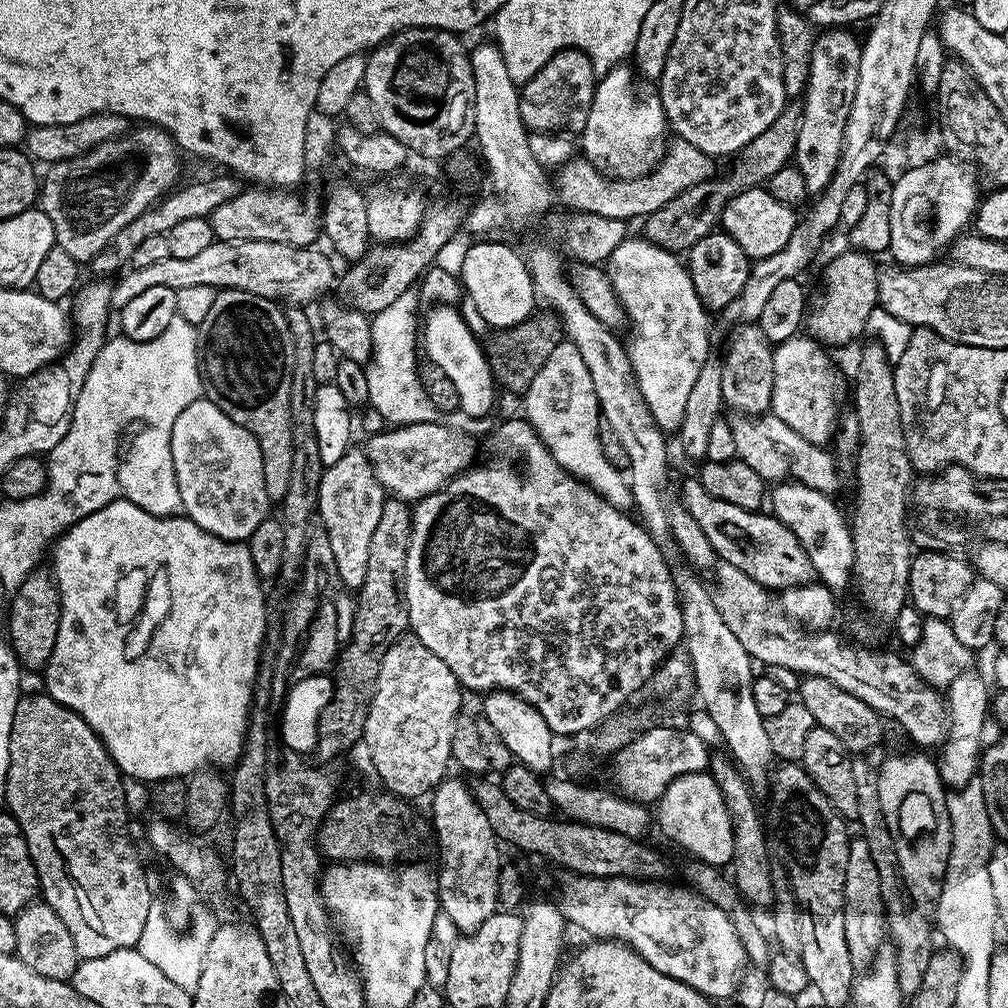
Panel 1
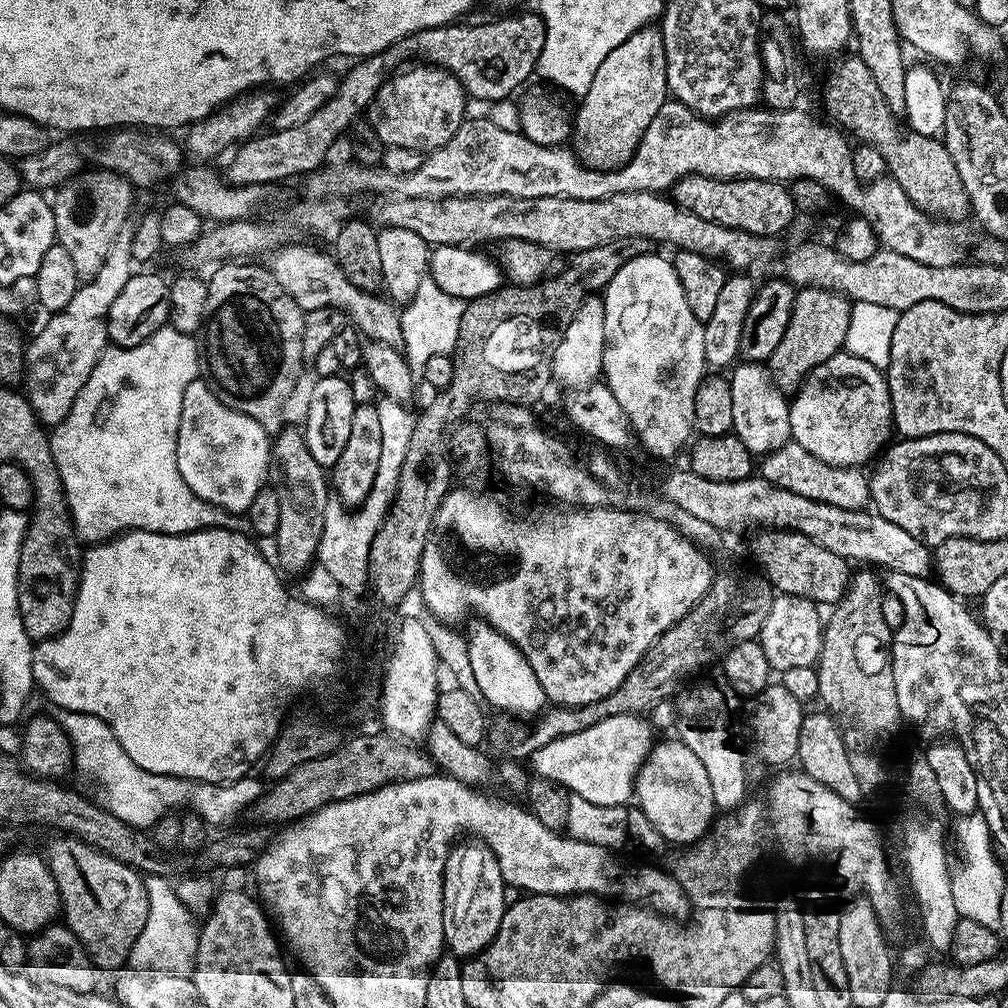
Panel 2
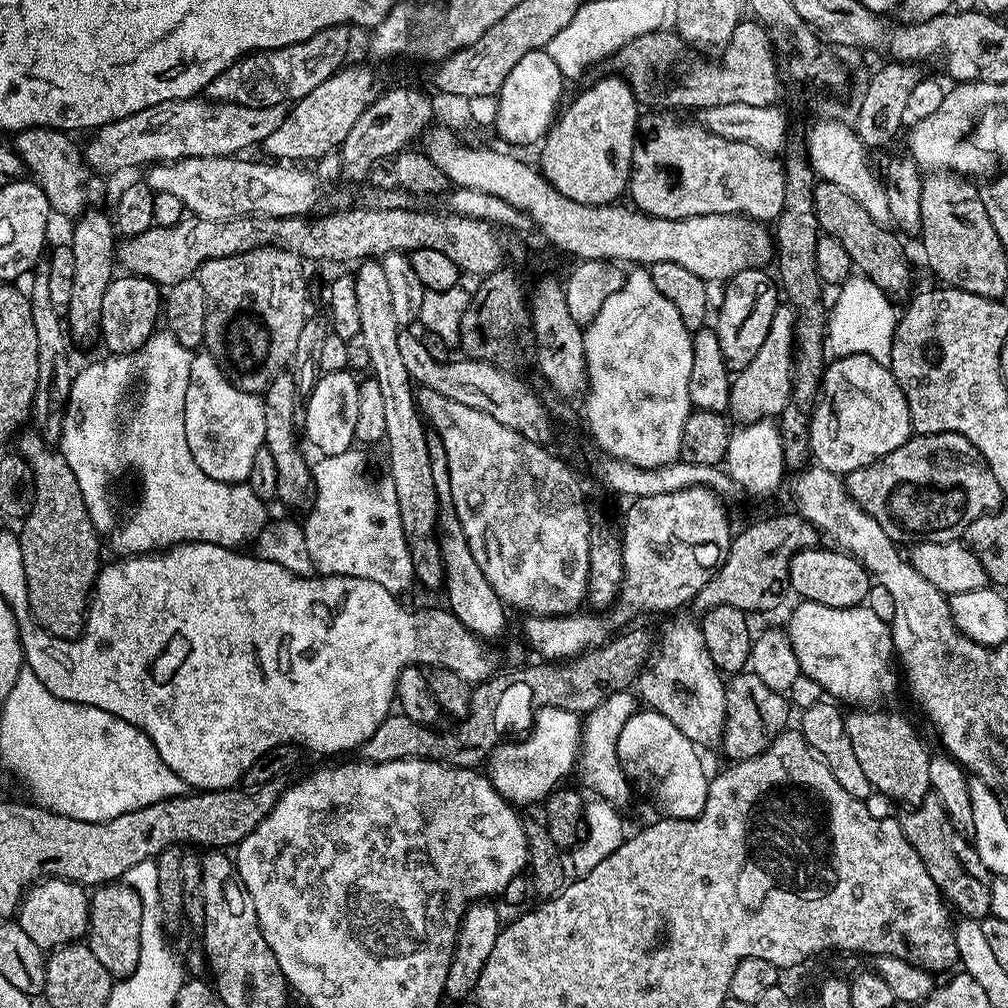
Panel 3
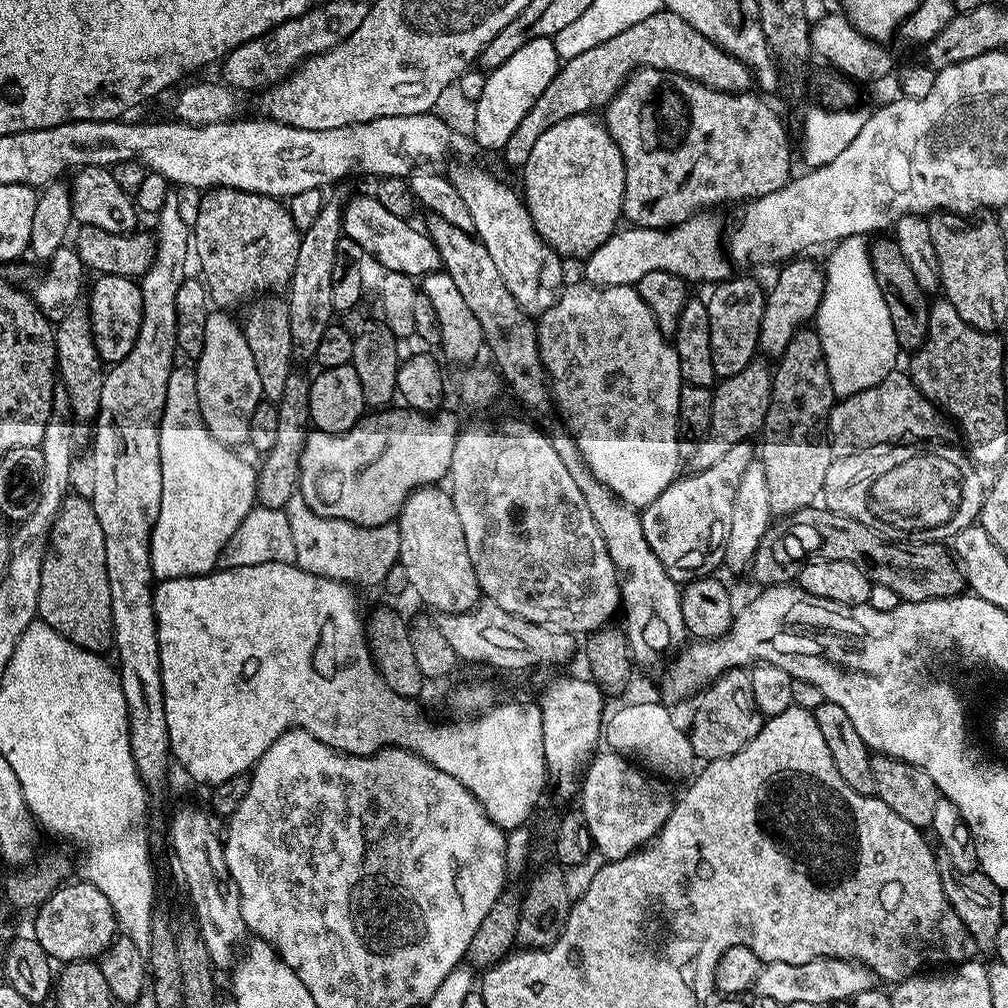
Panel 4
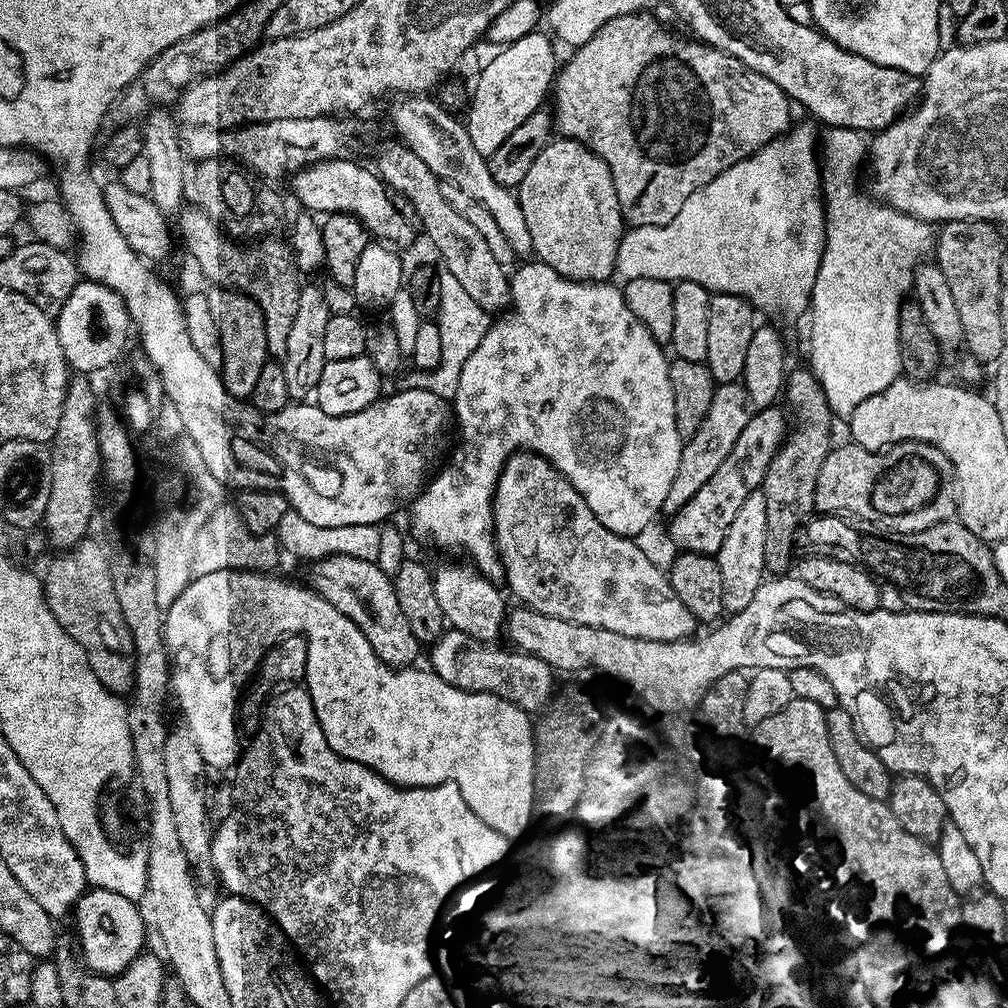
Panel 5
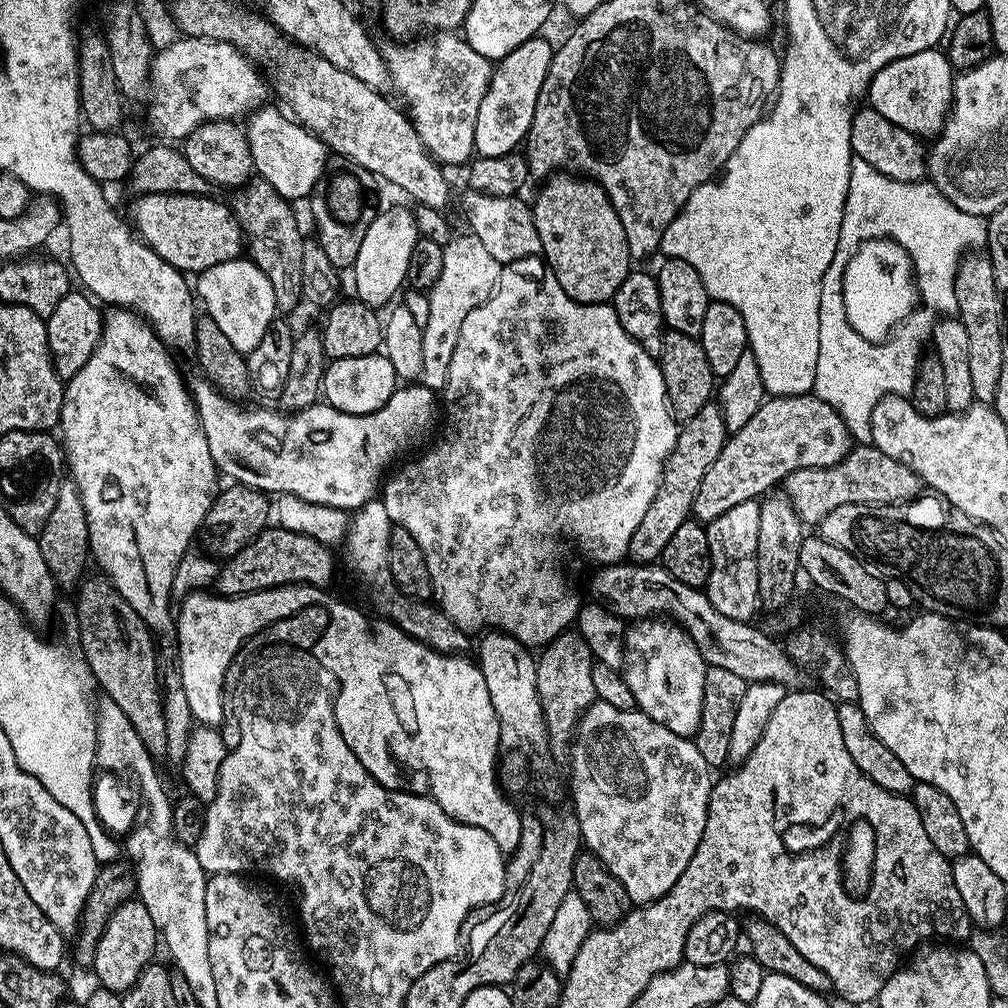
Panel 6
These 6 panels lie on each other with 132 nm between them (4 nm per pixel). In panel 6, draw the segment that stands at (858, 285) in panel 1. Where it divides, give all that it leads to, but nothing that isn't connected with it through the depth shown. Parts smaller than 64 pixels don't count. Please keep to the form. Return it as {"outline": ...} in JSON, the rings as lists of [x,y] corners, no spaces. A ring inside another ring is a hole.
{"outline":[[[710,402],[698,410],[693,420],[679,429],[674,450],[664,464],[664,473],[658,486],[658,494],[654,494],[654,502],[650,502],[650,510],[642,518],[638,530],[634,530],[634,538],[630,538],[627,559],[634,564],[655,564],[666,550],[666,542],[692,516],[694,498],[698,494],[698,486],[702,486],[702,478],[706,478],[706,470],[722,454],[722,446],[727,442],[730,433],[723,420],[719,403]]]}

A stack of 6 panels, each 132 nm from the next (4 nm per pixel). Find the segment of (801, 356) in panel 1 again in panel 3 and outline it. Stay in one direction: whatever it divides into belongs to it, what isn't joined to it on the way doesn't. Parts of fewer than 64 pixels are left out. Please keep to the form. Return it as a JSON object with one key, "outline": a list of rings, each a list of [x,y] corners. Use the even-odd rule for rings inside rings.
{"outline":[[[841,356],[825,367],[822,391],[810,415],[811,459],[837,474],[853,472],[898,450],[914,435],[906,398],[892,369],[868,356]]]}

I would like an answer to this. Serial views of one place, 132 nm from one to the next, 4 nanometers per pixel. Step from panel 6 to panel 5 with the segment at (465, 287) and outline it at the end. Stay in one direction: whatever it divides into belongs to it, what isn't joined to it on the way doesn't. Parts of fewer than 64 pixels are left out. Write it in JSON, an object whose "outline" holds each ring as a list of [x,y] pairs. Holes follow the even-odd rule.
{"outline":[[[447,270],[439,273],[441,278],[441,306],[440,311],[434,317],[436,328],[440,331],[440,361],[436,364],[433,372],[420,372],[413,380],[410,380],[411,387],[430,390],[434,394],[445,398],[455,397],[458,390],[458,378],[462,378],[462,366],[466,366],[466,358],[478,350],[482,338],[486,338],[490,323],[490,313],[482,310],[466,289],[458,283],[458,278]]]}

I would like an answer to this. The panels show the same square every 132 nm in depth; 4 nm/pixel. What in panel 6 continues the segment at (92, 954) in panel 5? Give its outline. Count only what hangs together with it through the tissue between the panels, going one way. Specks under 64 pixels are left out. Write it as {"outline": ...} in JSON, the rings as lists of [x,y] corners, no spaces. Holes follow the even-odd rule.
{"outline":[[[133,898],[126,901],[122,906],[118,906],[112,912],[110,922],[106,922],[106,930],[102,934],[102,938],[98,942],[98,950],[96,957],[92,963],[92,968],[98,979],[99,987],[108,988],[111,992],[125,993],[130,986],[134,986],[134,982],[138,978],[138,974],[142,974],[142,970],[153,959],[152,951],[158,948],[158,933],[154,922],[150,919],[150,914],[146,911],[146,906],[140,904],[139,899]]]}

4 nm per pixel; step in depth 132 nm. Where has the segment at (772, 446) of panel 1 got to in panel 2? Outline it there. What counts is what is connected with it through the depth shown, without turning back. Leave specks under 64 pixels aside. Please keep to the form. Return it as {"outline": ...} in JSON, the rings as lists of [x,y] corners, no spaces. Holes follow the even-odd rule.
{"outline":[[[794,442],[784,444],[777,452],[769,452],[759,461],[758,472],[771,484],[777,484],[782,490],[790,490],[794,494],[802,494],[802,498],[810,498],[846,510],[867,509],[870,504],[869,477],[865,473],[863,476],[860,468],[830,466],[814,458],[810,450],[802,450],[802,446]]]}

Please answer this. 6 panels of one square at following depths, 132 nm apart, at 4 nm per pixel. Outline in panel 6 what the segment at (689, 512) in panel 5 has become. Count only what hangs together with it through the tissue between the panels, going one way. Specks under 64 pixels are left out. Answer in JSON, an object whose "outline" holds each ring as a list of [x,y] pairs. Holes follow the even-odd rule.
{"outline":[[[815,394],[774,396],[765,399],[746,426],[729,435],[722,454],[714,458],[698,494],[692,516],[707,522],[726,514],[738,502],[756,500],[773,491],[794,470],[829,468],[852,451],[854,441],[848,433],[849,421]]]}

